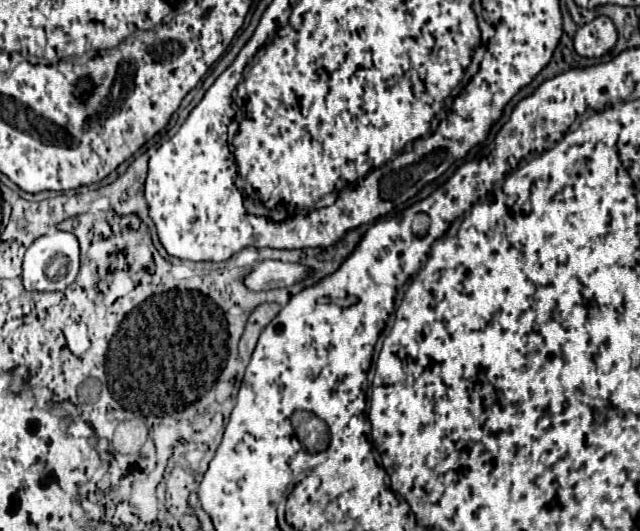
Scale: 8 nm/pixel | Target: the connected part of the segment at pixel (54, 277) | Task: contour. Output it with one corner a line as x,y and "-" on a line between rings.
49,231
33,241
23,259
23,285
27,291
61,291
73,283
79,271
79,243
75,235
65,231

